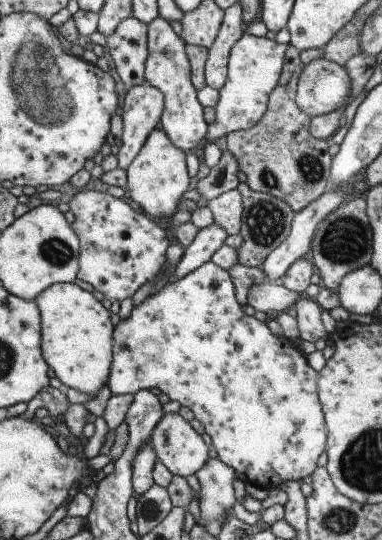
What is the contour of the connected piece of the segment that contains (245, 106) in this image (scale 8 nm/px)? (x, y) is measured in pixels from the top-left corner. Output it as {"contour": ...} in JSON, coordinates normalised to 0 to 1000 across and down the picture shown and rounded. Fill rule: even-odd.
{"contour":[[[644,61],[610,85],[597,111],[597,148],[573,167],[576,181],[563,196],[563,226],[545,231],[547,241],[524,267],[526,274],[605,244],[649,241],[673,231],[699,206],[715,167],[728,159],[743,130],[746,96],[751,81],[730,81],[720,74],[673,70]]]}

